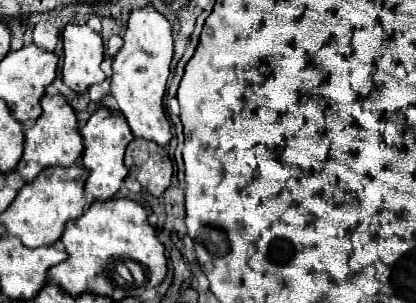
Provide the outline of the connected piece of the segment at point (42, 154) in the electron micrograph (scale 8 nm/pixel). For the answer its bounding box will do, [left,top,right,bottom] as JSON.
[17,95,83,181]

